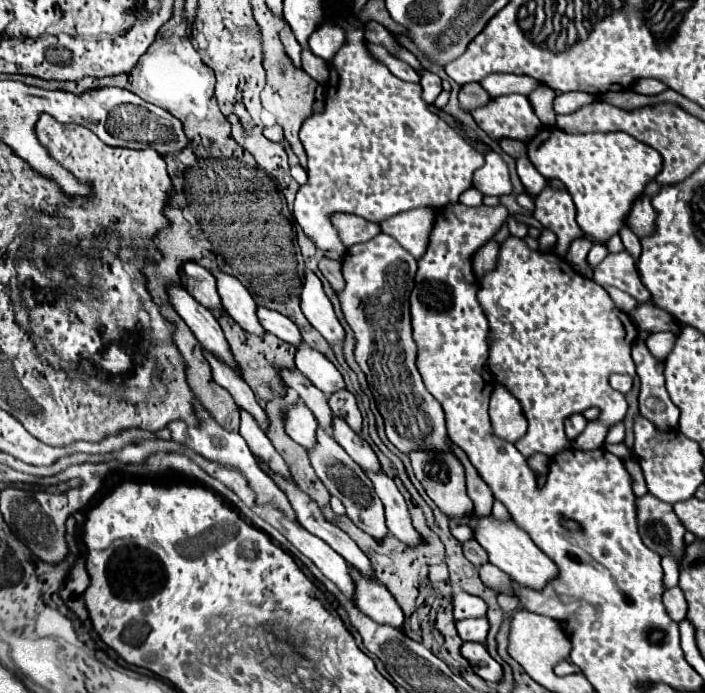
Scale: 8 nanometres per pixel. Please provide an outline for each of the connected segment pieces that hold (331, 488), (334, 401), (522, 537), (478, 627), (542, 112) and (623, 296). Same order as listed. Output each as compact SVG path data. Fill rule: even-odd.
M317 429L317 437L315 437L315 445L311 449L307 449L307 455L309 455L309 461L311 461L311 467L315 469L317 477L323 481L323 485L327 487L327 491L335 497L339 497L347 509L347 515L349 519L359 527L363 529L365 533L373 535L375 539L383 539L389 531L387 531L387 525L385 525L385 511L383 511L383 505L371 485L371 481L367 479L365 471L343 451L343 447L329 435L325 433L323 429Z
M341 389L339 393L333 393L329 397L329 405L331 405L331 411L337 415L337 417L343 417L343 421L347 421L347 425L359 433L361 431L361 413L357 409L357 401L355 397L347 391L347 389Z
M485 515L485 517L479 517L471 525L471 529L473 529L475 541L483 545L483 549L487 551L489 561L497 565L501 571L505 571L515 583L527 585L531 589L543 589L557 575L557 567L553 565L553 561L533 545L531 537L523 529L519 529L515 521L511 519L499 521L499 519L493 519L491 515Z
M477 617L477 619L461 619L455 621L457 633L463 641L475 641L475 643L485 643L487 637L487 619L485 617Z
M539 85L527 95L527 99L529 99L535 115L539 117L539 121L547 127L553 127L555 125L555 111L553 111L555 91L545 87L545 85Z
M604 286L609 295L611 295L611 299L613 299L613 303L621 309L621 311L625 311L625 313L631 313L633 309L635 309L635 305L637 305L637 301L633 299L633 297L629 297L627 293L623 293L619 289L610 286Z

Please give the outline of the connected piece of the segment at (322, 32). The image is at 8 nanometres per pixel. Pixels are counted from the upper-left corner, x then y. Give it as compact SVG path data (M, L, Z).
M323 23L319 29L311 33L307 39L309 51L325 61L331 61L333 55L341 49L343 45L343 29L337 23Z

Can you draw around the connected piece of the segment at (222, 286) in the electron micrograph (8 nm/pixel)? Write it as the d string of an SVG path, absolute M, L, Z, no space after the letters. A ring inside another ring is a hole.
M211 271L211 275L217 281L217 293L223 301L223 309L249 333L253 335L263 335L265 329L261 327L255 311L257 305L251 297L251 293L243 287L243 283L223 271Z

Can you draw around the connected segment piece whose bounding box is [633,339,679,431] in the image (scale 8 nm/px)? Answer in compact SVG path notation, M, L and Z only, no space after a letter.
M643 339L635 341L633 345L633 361L637 367L637 375L641 379L641 393L639 393L641 415L651 419L653 425L657 425L659 429L675 431L679 421L679 409L673 405L665 389L663 379L665 363L651 355Z

